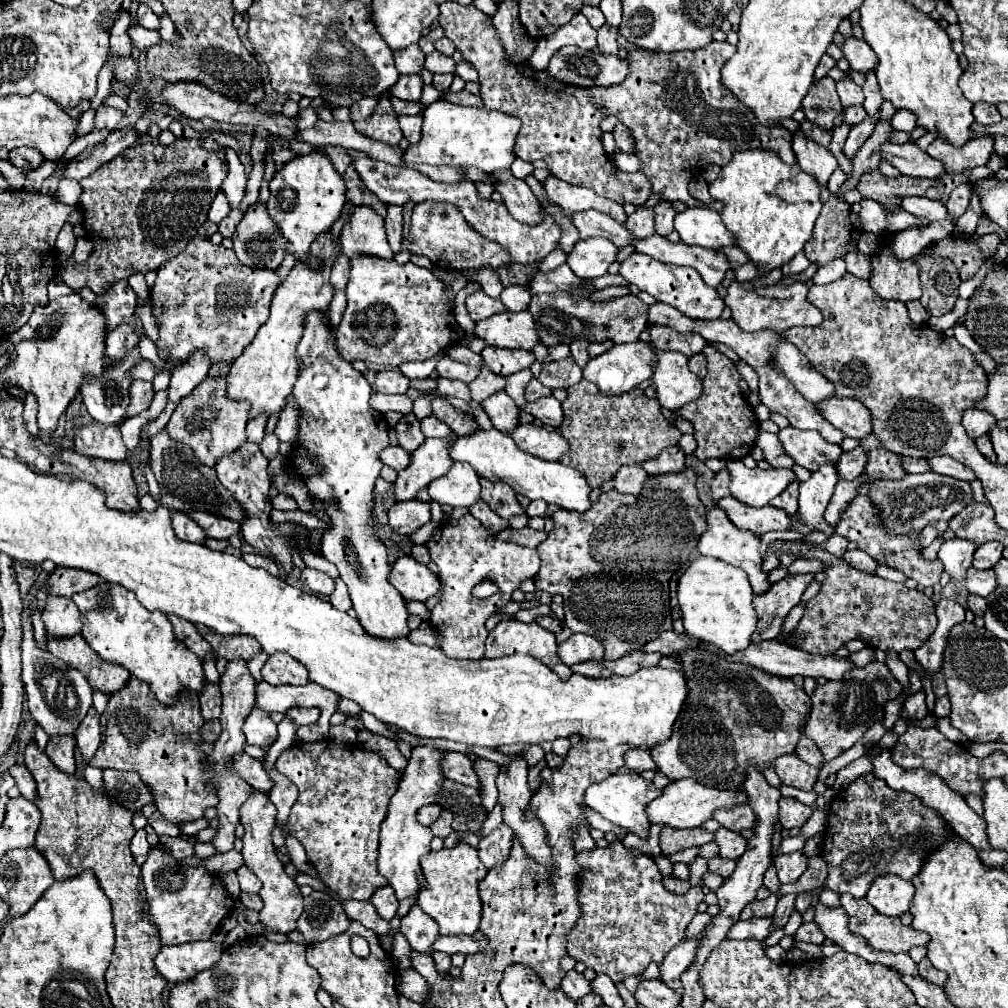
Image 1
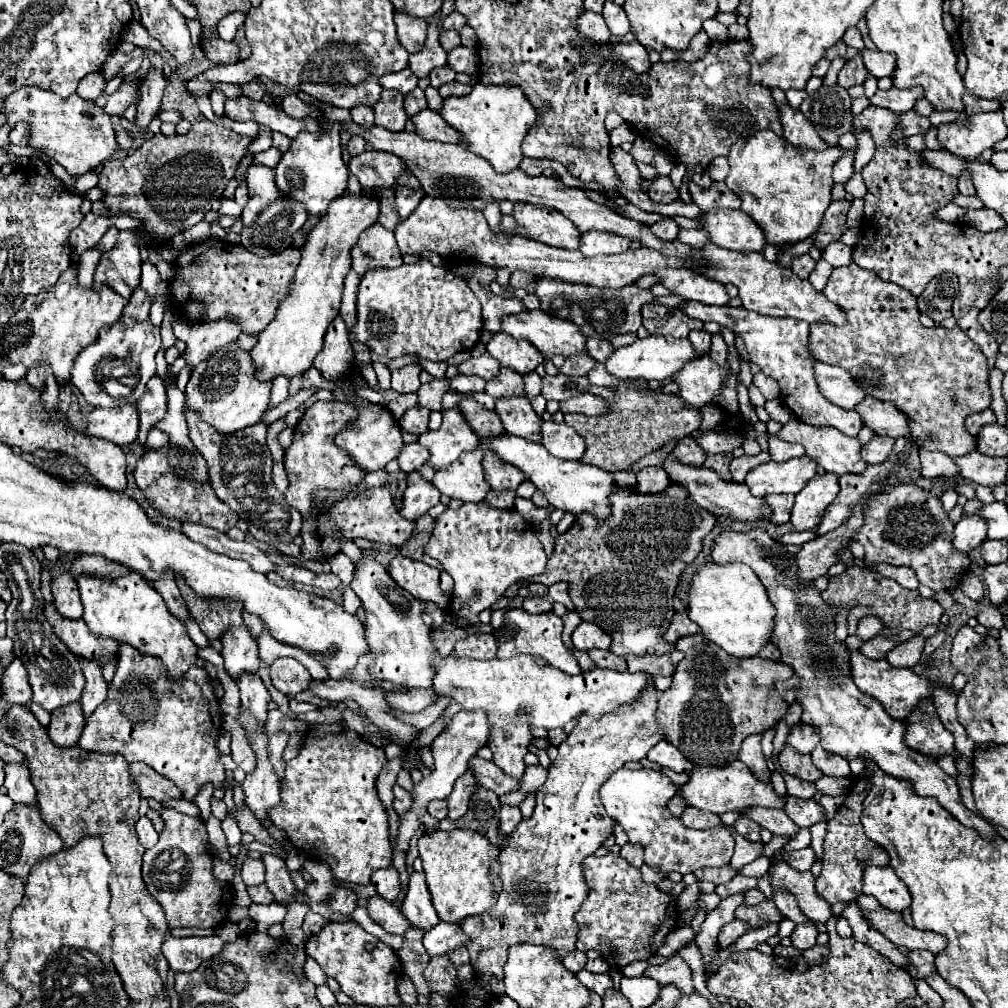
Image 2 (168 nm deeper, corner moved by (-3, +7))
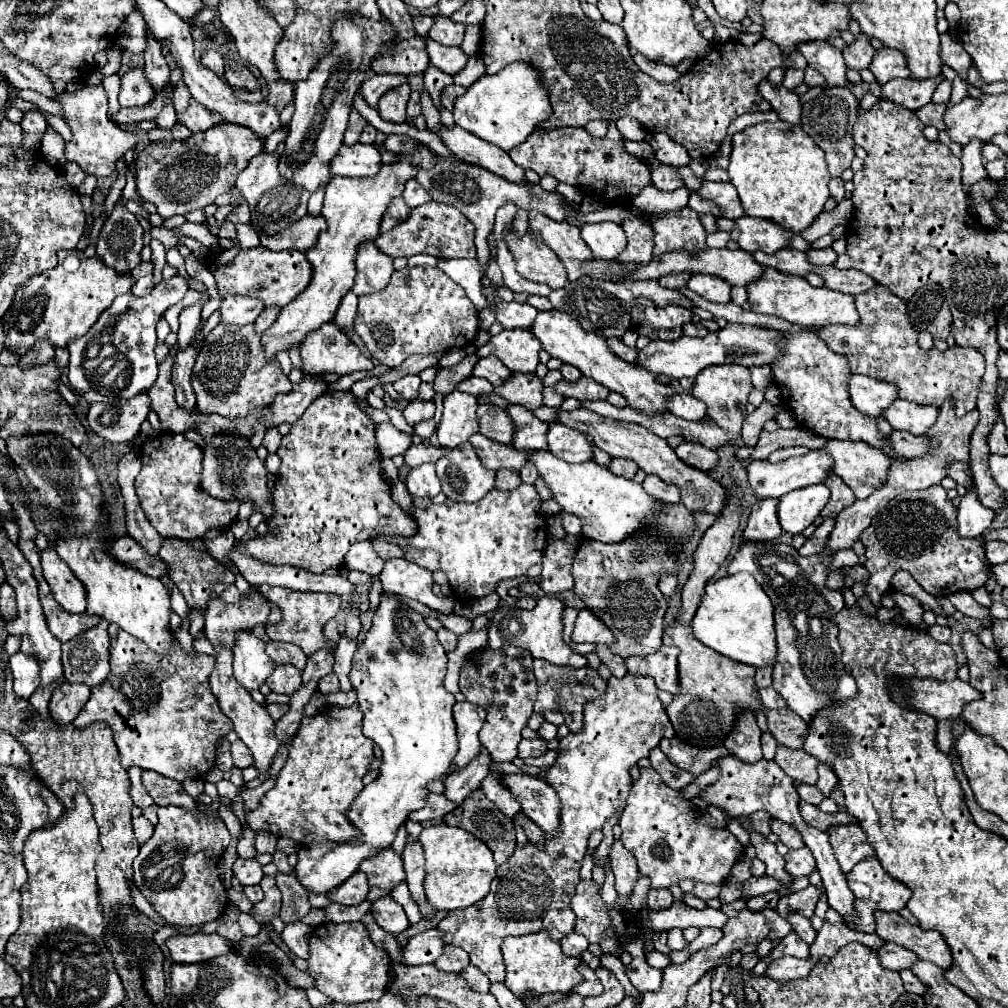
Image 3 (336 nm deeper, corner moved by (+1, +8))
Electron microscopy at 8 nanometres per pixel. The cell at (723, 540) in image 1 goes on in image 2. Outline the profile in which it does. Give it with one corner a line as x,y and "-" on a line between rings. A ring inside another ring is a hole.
759,528
751,532
723,530
713,544
711,558
717,564
747,564
767,588
769,600
777,610
771,642
781,652
781,660
801,678
797,688
797,704
803,708
801,720
819,730
819,744
827,752
847,758
855,776
863,772
865,760
873,760
883,772
909,780
921,796
937,798
939,804
949,810
961,824
979,830
987,838
997,836
993,826
989,826
981,816
961,804
955,778
947,776
935,758
923,756
905,744
905,724
895,718
891,720
881,704
867,704
869,696
861,692
851,678
849,650
845,644
835,640
833,608
829,608
829,604
821,598
821,592
813,586
813,582
803,586
797,576
795,556
789,554
781,542
773,540
765,530

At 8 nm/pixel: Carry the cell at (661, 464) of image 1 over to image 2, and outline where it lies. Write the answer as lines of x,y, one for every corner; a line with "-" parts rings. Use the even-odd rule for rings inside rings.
685,436
685,440
681,440
675,450
673,450
673,456
677,456
681,462
685,464
691,464
691,466
703,466
707,454
705,450
697,444
695,438
691,436

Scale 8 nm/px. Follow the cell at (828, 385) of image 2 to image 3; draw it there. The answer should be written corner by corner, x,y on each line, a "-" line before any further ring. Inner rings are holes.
851,375
847,389
853,407
873,417
879,417
881,411
897,399
897,389
891,383
877,381
865,375

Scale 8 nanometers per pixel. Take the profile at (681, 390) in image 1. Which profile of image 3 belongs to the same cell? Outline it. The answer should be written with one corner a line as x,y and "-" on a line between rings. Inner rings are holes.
735,363
705,367
705,371
701,371
701,375
697,375
697,379
695,379
693,387
691,387
691,395
707,405
707,415
723,431
729,431
729,433
741,433
743,421
747,417
745,407
747,407
749,391
751,391
749,369
743,367
743,365
735,365

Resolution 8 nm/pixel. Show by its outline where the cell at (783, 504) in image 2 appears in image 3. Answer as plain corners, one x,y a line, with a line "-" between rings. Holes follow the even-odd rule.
761,499
751,507
751,519
743,531
747,541
765,541
781,535
781,525
777,523
777,499

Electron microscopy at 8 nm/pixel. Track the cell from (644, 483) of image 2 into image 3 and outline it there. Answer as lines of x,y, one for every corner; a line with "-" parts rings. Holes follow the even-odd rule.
647,475
647,477
645,477
643,489
645,489
651,497
655,497
655,499
659,499
659,501
663,501
663,503
679,503
679,501
681,501
681,499
679,499
679,489
677,489
675,485
663,483
663,481
657,479
655,475

